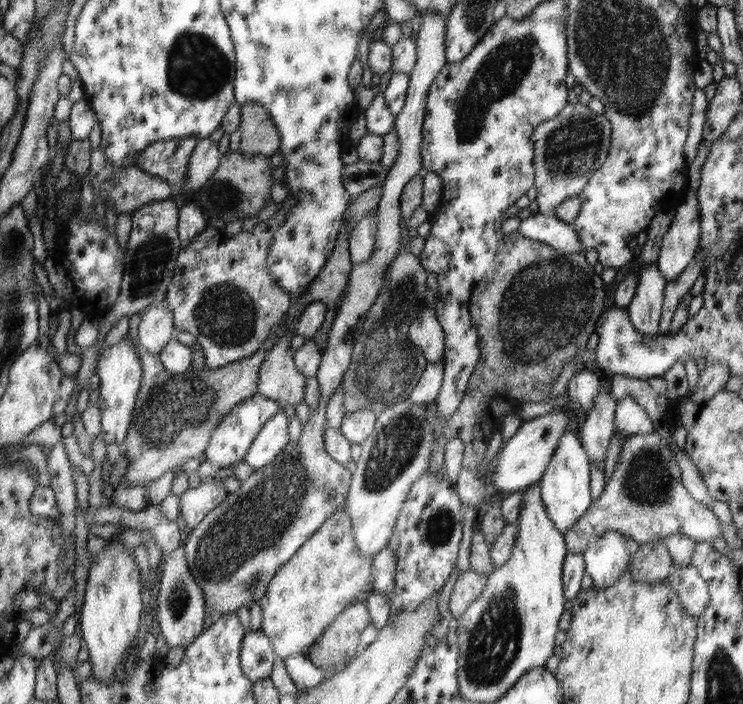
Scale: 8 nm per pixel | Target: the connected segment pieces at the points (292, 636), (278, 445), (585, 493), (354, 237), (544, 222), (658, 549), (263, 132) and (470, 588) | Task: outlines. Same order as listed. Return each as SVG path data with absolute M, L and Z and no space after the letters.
M336 509L321 528L297 550L295 556L286 565L280 567L270 582L267 593L261 598L259 605L263 617L260 629L273 640L274 653L282 658L282 661L310 650L316 644L318 637L337 620L339 614L356 603L355 596L363 590L369 592L373 590L372 560L374 556L361 555L353 530L349 512Z
M281 408L258 433L257 440L246 454L245 462L255 469L263 469L274 462L289 446L288 416Z
M567 430L563 434L546 473L539 481L540 499L546 507L546 513L563 535L585 516L593 504L590 497L590 462L592 460L578 437L579 435L574 430Z
M370 215L358 222L354 229L350 230L349 252L350 262L360 264L368 261L376 251L375 232L377 229L376 215Z
M539 212L522 220L518 229L522 236L548 244L560 253L583 253L583 246L574 231L574 227L558 220L556 216Z
M663 539L639 545L632 558L629 573L634 582L656 583L668 578L674 563Z
M257 102L241 105L240 152L271 157L281 148L282 138L273 119Z
M468 569L459 574L450 594L449 609L454 618L458 619L473 604L485 589L487 578L478 571Z

